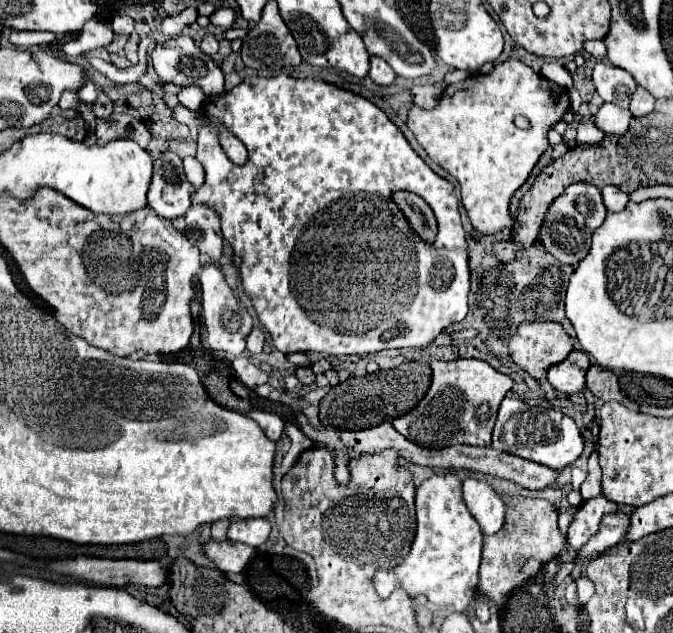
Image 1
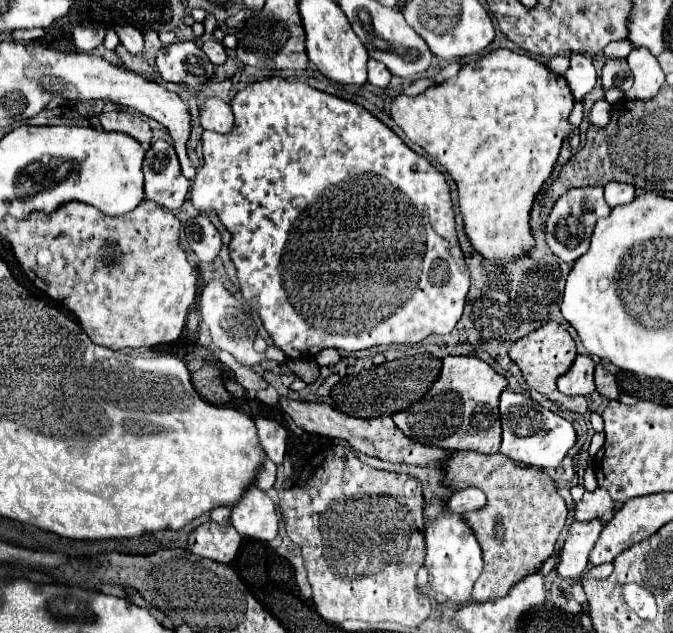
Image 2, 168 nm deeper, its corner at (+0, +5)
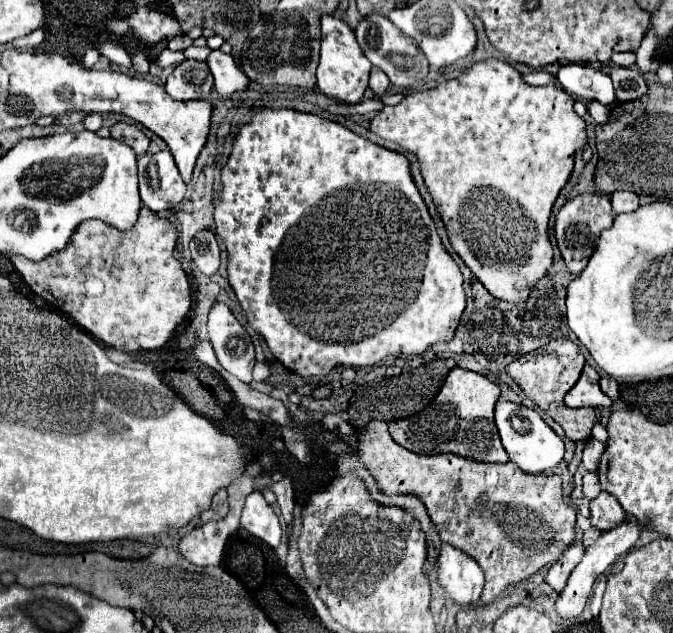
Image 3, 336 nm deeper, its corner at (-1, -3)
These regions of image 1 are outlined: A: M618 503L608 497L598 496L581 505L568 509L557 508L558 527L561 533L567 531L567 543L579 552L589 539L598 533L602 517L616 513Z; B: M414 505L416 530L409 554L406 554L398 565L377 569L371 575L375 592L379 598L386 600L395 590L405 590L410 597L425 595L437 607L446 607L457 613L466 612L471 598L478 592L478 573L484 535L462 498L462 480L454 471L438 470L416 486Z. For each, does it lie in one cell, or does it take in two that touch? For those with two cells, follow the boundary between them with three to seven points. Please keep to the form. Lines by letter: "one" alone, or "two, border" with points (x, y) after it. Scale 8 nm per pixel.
A: two, border (581, 505), (571, 517), (567, 530)
B: one

